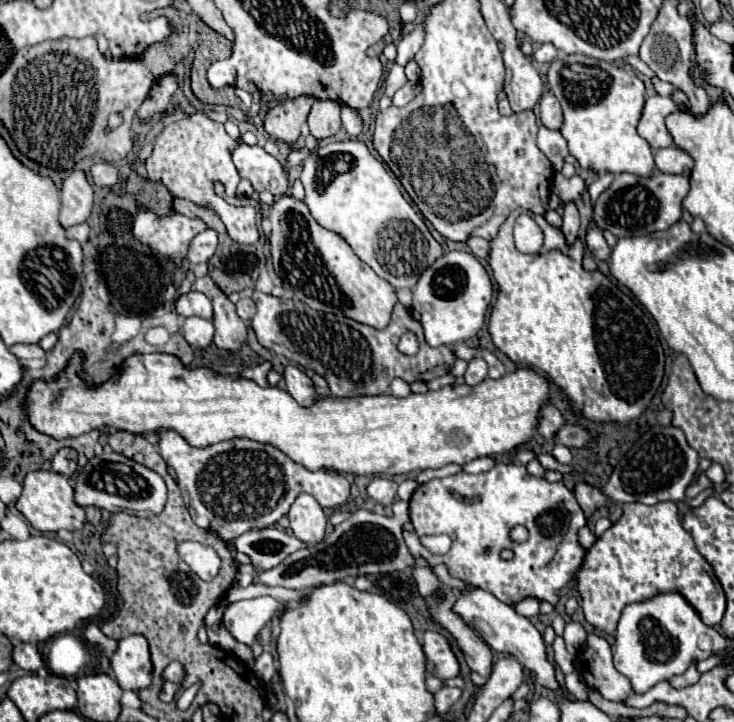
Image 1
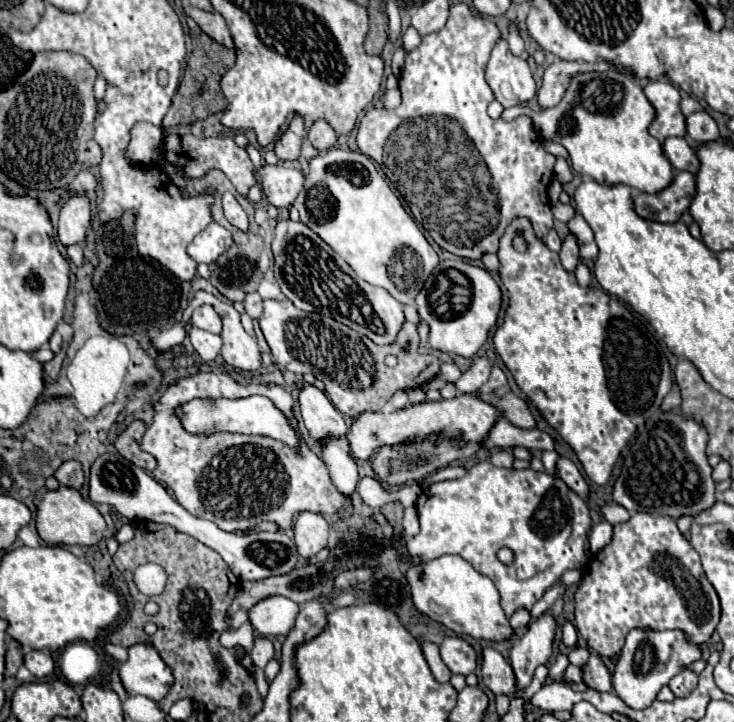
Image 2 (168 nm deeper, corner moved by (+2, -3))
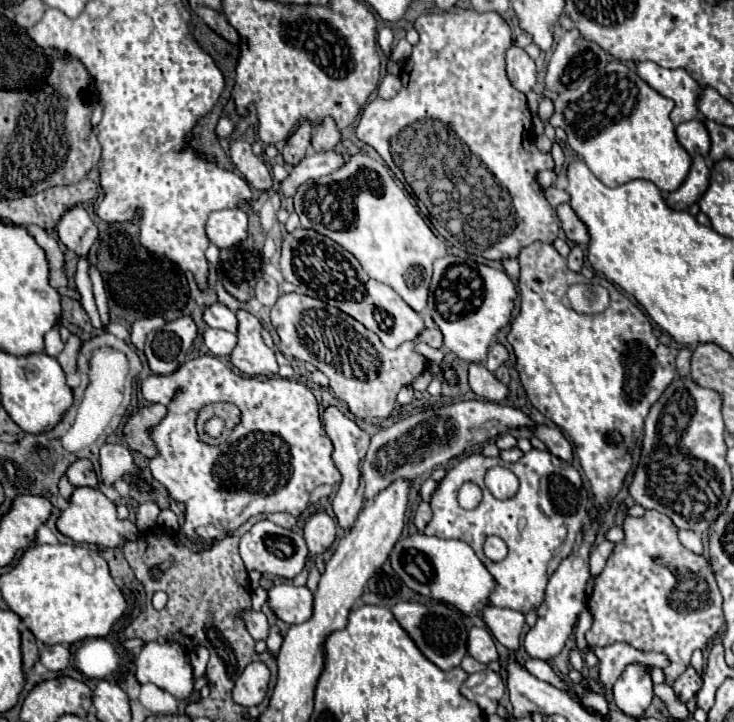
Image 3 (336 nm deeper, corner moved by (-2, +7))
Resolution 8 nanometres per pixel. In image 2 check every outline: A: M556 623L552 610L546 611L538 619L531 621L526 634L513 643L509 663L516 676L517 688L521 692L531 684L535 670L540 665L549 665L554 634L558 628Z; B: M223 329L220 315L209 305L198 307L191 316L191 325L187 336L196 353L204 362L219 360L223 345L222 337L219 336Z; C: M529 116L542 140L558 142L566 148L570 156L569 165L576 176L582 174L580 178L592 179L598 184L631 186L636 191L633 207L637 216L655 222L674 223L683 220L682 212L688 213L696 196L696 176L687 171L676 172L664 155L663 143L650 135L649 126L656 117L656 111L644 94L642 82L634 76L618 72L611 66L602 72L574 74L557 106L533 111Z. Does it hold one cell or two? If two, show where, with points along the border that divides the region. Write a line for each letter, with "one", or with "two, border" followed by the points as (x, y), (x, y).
A: one
B: two, border (190, 326), (195, 325), (201, 329), (218, 334)
C: two, border (676, 172), (672, 181), (663, 189), (655, 193), (636, 192)

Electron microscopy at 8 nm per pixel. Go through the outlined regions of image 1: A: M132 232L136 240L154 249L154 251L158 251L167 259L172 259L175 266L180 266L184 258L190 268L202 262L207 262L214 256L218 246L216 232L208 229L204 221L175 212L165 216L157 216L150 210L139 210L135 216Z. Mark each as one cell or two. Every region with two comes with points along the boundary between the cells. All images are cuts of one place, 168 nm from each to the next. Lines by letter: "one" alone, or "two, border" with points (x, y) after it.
A: two, border (207, 228), (202, 230), (187, 245), (185, 257)

